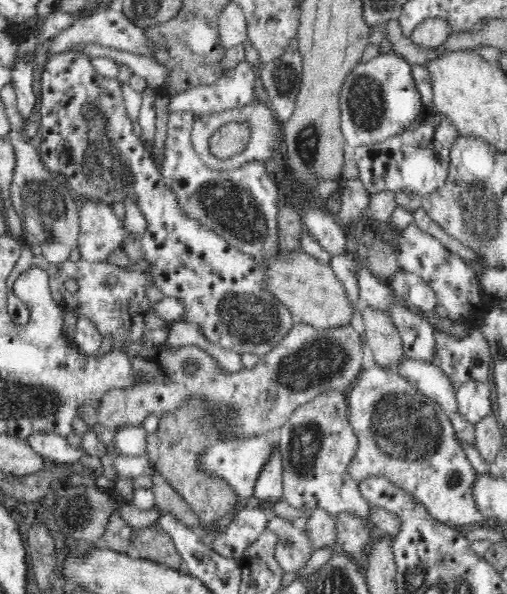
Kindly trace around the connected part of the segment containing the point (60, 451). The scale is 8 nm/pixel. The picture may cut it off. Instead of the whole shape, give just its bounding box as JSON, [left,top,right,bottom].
[27,433,85,465]

